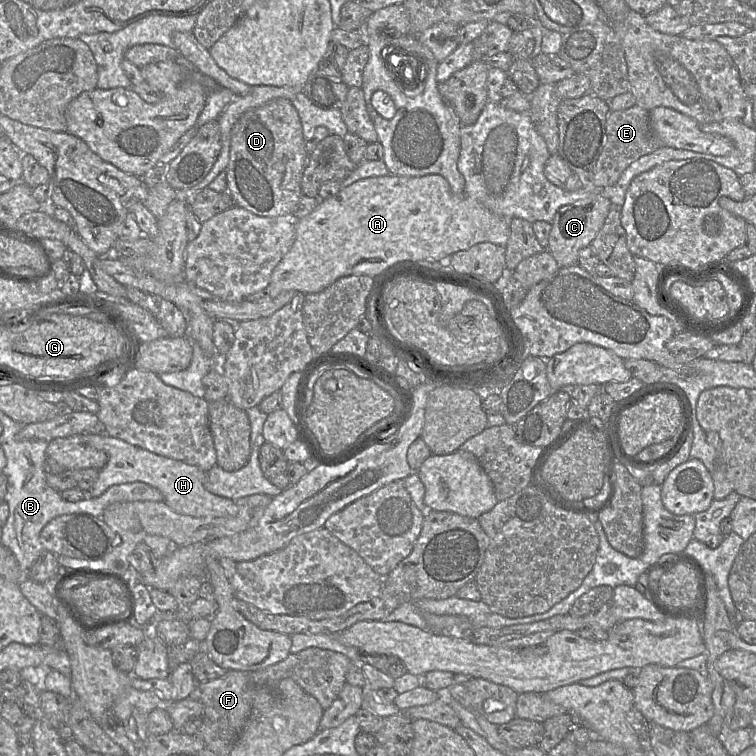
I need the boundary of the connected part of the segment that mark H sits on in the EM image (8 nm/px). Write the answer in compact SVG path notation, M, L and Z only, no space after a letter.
M101 430L80 434L86 434L86 443L108 455L108 462L100 469L92 488L85 492L86 497L99 497L113 485L144 482L158 489L164 496L164 502L179 514L192 517L233 517L238 514L235 501L206 490L206 472L199 467L132 445Z

